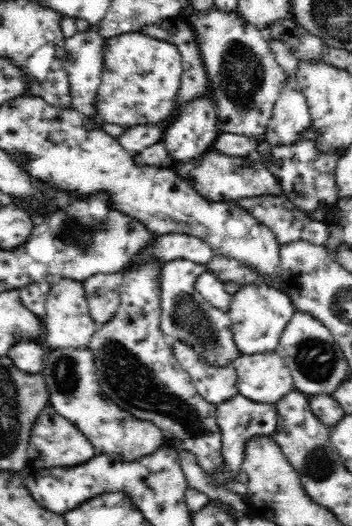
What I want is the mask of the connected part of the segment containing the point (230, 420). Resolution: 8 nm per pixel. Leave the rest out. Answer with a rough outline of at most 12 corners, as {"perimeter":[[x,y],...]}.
{"perimeter":[[275,403],[217,404],[221,463],[209,482],[245,494],[245,443],[276,433]]}

